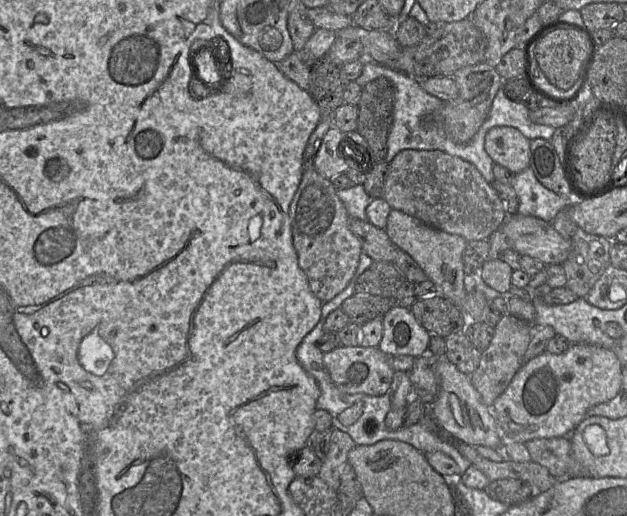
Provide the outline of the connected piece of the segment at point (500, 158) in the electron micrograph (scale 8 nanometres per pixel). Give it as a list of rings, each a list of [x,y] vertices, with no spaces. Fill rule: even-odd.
[[[495,126],[487,131],[484,147],[494,163],[517,174],[529,167],[530,141],[514,127]]]

